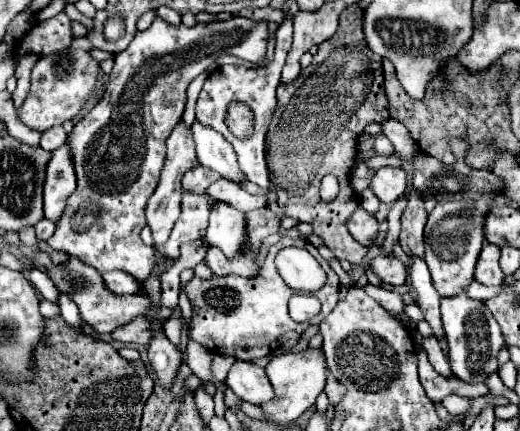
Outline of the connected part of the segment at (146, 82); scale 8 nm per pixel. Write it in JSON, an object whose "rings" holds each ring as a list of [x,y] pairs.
{"rings":[[[155,17],[147,31],[139,31],[129,47],[115,55],[115,67],[109,75],[109,87],[101,103],[91,109],[67,137],[75,163],[77,189],[67,199],[63,217],[57,221],[57,231],[47,241],[49,247],[77,257],[97,271],[119,269],[143,283],[143,279],[151,275],[151,267],[155,267],[155,249],[147,247],[139,237],[141,229],[147,225],[145,205],[159,183],[159,173],[163,169],[167,153],[165,141],[171,135],[173,127],[181,121],[187,85],[207,67],[211,67],[221,55],[235,55],[251,63],[261,61],[267,53],[265,35],[265,21],[251,21],[245,17],[231,17],[227,21],[215,21],[207,25],[197,23],[195,27],[185,27],[183,23],[171,25],[161,17]]]}

